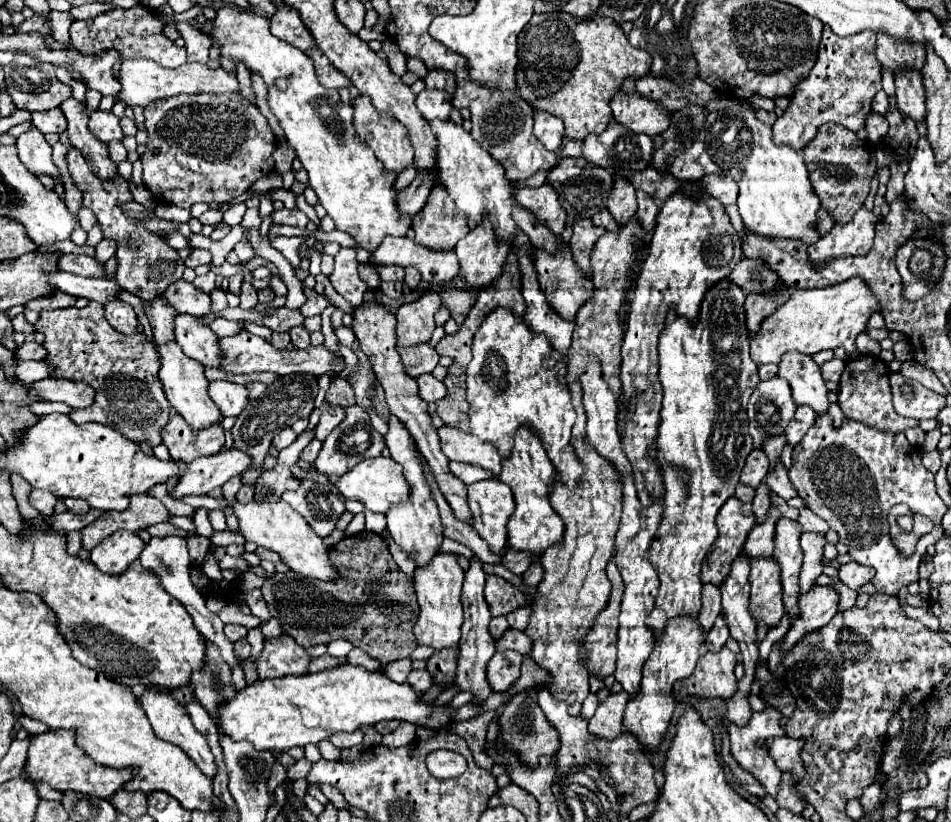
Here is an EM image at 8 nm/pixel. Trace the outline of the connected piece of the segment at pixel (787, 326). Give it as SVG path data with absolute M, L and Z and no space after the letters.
M851 277L843 283L837 283L835 287L823 287L823 289L791 289L791 299L787 303L783 303L773 315L769 315L763 323L759 333L751 339L751 359L759 365L759 363L779 363L781 355L785 351L799 351L805 355L815 355L819 351L825 349L837 349L843 347L847 352L846 359L857 357L857 349L855 349L855 339L859 333L863 333L867 329L869 317L873 313L881 311L881 303L879 299L869 291L867 283L859 277Z

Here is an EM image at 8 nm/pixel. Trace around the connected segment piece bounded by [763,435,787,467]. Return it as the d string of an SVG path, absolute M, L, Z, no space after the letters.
M777 435L775 439L767 439L767 443L763 443L763 451L765 451L765 455L769 457L771 467L779 461L779 457L781 457L781 449L785 447L785 443L787 443L785 435Z

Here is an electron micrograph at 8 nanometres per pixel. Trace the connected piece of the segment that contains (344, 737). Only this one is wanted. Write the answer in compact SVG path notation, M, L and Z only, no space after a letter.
M353 731L353 733L337 733L331 735L329 741L337 747L337 749L349 749L349 747L357 747L363 741L363 731Z

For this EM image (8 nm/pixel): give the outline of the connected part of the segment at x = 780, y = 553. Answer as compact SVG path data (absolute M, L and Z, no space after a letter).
M785 517L777 521L773 557L781 565L783 603L785 603L785 611L789 613L789 617L795 615L795 611L799 611L799 605L797 605L797 599L801 595L799 573L801 573L801 563L803 563L803 551L799 547L801 533L803 529L799 523L789 521Z

